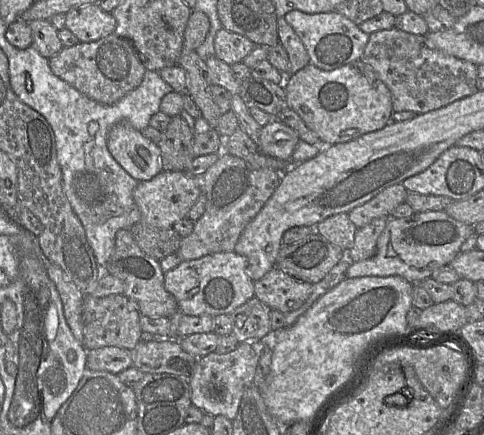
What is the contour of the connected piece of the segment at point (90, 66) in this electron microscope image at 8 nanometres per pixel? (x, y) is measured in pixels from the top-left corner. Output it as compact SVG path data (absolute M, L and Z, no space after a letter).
M112 33L97 41L64 47L49 59L51 71L88 98L112 105L137 88L147 70L131 40Z

